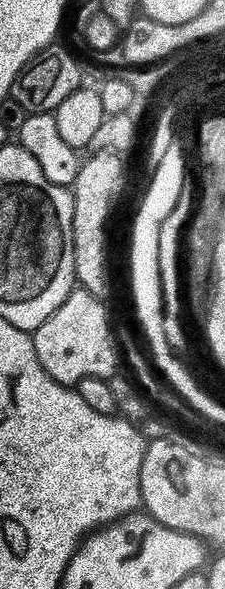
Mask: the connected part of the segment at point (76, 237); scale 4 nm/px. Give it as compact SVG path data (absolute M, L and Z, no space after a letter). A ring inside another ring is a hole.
M90 153L76 175L72 192L72 247L74 275L77 284L92 295L105 298L106 294L106 220L126 185L126 165L116 153Z

